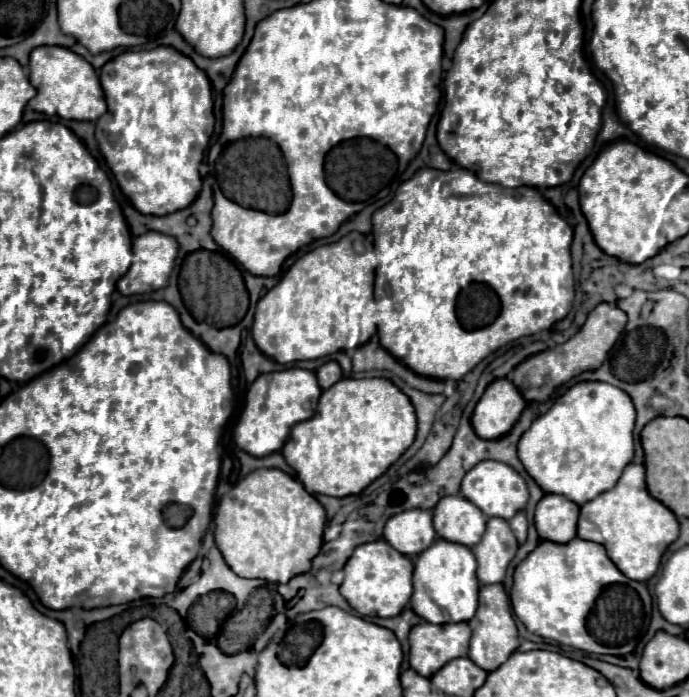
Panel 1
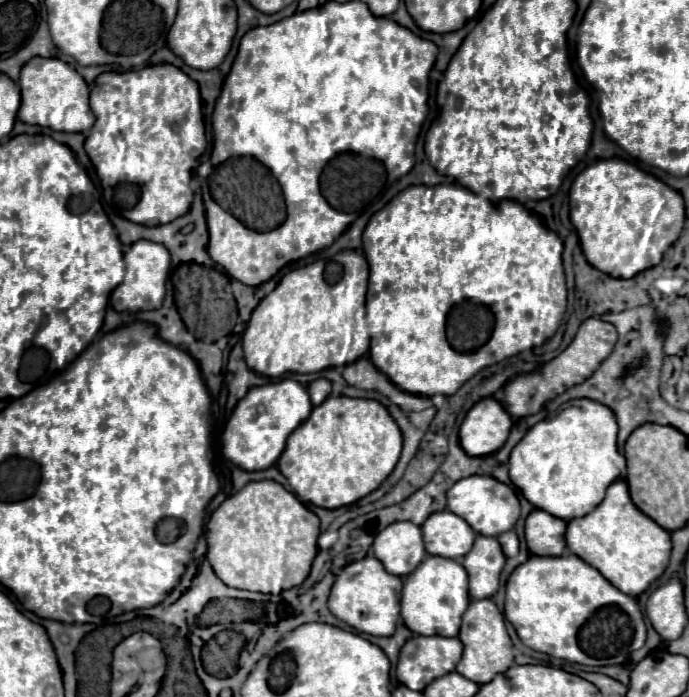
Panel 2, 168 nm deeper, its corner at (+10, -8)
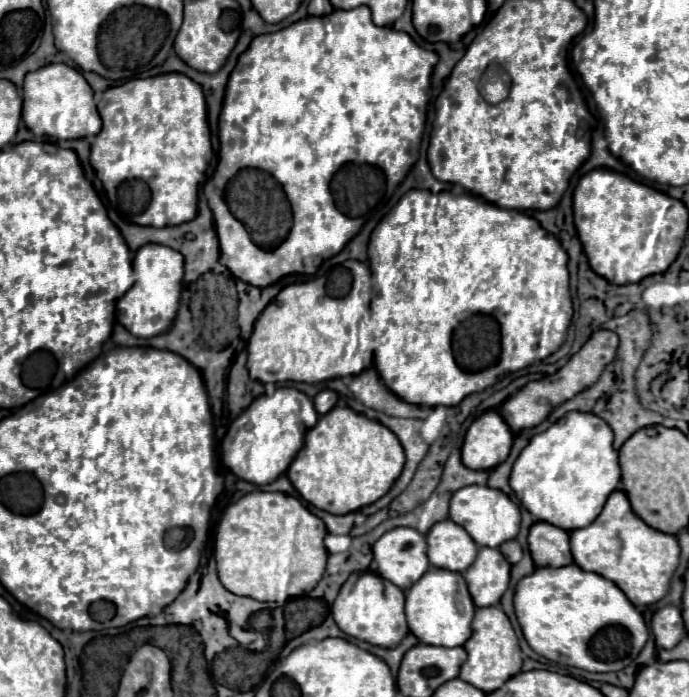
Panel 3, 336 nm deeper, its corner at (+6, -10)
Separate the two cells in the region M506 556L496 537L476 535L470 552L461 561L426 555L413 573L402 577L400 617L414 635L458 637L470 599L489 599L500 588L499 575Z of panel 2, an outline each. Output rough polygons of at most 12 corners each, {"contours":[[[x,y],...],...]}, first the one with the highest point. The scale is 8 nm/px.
{"contours":[[[476,535],[460,561],[472,600],[500,588],[506,556],[496,537]],[[426,555],[402,577],[414,635],[458,637],[469,606],[460,561]]]}

